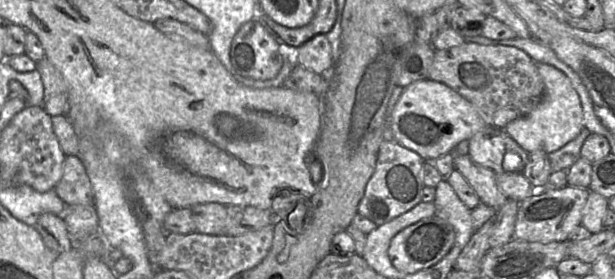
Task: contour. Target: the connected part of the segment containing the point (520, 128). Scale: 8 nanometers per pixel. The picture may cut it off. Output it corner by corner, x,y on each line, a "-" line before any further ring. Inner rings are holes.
538,62
536,66
545,85
544,97
530,113
509,122
505,131
528,153
543,151
549,154
574,140
585,128
583,109
577,92
562,71
546,63

